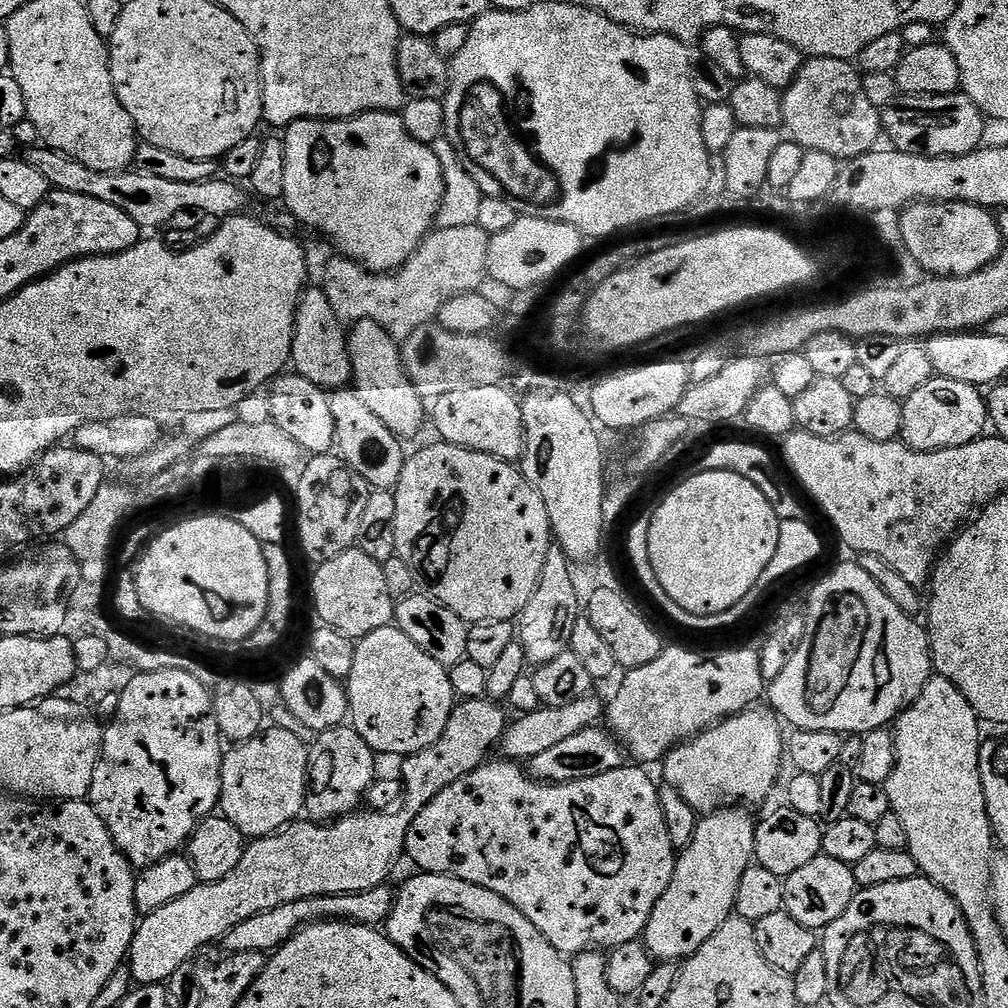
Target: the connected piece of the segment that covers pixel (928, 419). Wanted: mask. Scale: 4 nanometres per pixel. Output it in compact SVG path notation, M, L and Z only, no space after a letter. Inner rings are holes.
M933 375L932 380L926 382L926 386L914 390L914 394L910 394L910 398L906 398L902 402L904 409L902 410L902 428L899 439L905 447L915 452L937 452L938 450L973 444L985 435L984 427L987 429L990 424L988 405L982 392L980 396L980 392L981 389L977 385L954 382L950 378Z

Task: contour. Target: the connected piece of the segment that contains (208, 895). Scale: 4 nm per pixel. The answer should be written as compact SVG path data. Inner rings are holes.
M492 698L479 700L460 700L453 707L450 718L446 722L446 730L438 742L426 746L426 750L415 752L403 761L402 795L391 810L357 810L347 816L341 816L331 822L313 822L308 818L300 818L288 824L272 836L253 839L242 854L242 862L226 878L209 884L197 883L190 894L182 894L182 898L174 898L166 906L147 913L139 921L136 937L132 939L130 967L132 979L137 985L163 985L182 965L193 959L199 948L207 946L211 940L223 941L228 931L238 922L246 922L246 918L254 918L254 914L262 914L271 908L286 906L286 902L298 902L315 896L341 896L365 892L387 885L388 875L396 868L400 856L405 855L404 843L406 834L417 814L446 786L450 786L458 778L470 774L480 764L489 759L491 748L495 749L504 738L510 717L507 716L505 705Z

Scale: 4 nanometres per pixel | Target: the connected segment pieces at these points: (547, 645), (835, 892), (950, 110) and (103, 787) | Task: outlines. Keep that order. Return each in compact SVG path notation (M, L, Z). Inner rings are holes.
M559 546L548 549L546 562L542 562L542 574L530 602L520 611L518 617L518 642L526 650L529 665L545 664L550 658L568 651L570 630L574 626L576 609L576 584L572 581L572 568L568 555Z
M821 854L814 858L814 862L806 862L802 870L794 870L794 874L784 877L783 911L788 912L794 922L802 922L802 926L823 930L843 914L846 906L850 906L857 891L852 865Z
M900 94L881 111L880 122L883 135L897 152L909 152L915 156L965 156L981 147L986 117L980 107L963 94Z
M173 668L139 673L120 693L118 710L102 732L100 761L87 799L124 855L140 870L179 853L196 825L213 815L220 802L220 771L226 748L212 713L212 692L200 678L195 672Z

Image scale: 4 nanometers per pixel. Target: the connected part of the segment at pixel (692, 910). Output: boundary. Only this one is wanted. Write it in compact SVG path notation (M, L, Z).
M731 807L721 808L720 811L705 815L703 819L696 825L696 833L694 838L689 842L688 847L683 849L677 855L676 869L670 878L670 886L666 886L666 894L662 894L662 898L658 902L658 906L654 906L654 914L650 914L648 925L644 928L642 943L646 949L647 955L656 962L683 962L688 957L693 956L702 946L702 942L706 942L706 938L710 938L710 934L714 934L714 930L718 930L718 926L722 926L722 922L733 919L736 910L736 899L738 898L738 882L742 882L742 874L753 863L756 851L754 850L754 838L756 837L757 821L751 820L747 816L747 811L733 810Z

